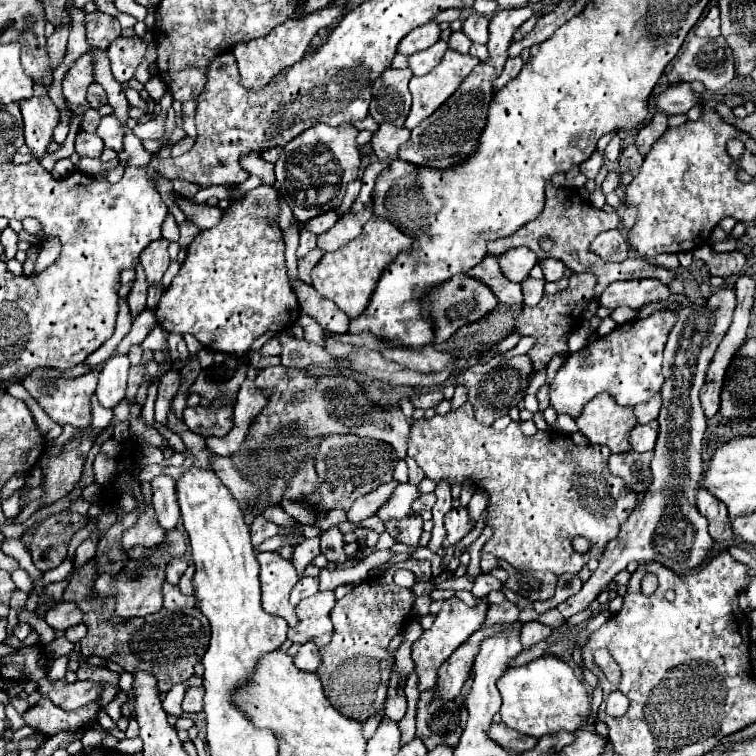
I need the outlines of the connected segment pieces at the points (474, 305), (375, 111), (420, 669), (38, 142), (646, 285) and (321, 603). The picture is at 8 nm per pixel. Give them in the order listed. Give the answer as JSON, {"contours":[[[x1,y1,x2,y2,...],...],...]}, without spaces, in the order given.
{"contours":[[[469,275,451,277,427,297,427,305,425,305,425,309,435,321,435,343,447,341,457,329,461,329,467,323,479,321,483,315,493,311,497,305,499,305,499,299,495,297,495,293,491,293,491,289,487,289,487,285,483,285,483,281,473,279]],[[385,69,381,77,373,83,373,99,369,115,377,123,393,123,401,127,411,109,411,93,407,83,411,79,411,69]],[[453,597,453,599,445,599,441,611,437,613,431,629,423,631,423,635,413,643,413,661,415,661,415,671,419,675,419,689,425,691,425,689,431,689,437,681,437,671,439,667,443,665,443,661,449,659,449,655,461,645,467,641,467,637,471,637,471,633,475,629,479,629,485,621,485,615,487,615,487,601,481,599,475,607,469,607,465,605,461,599]],[[35,85,33,97,23,99,21,115,25,121,25,143,31,147,35,159,43,159,47,155,47,147,53,141,53,129,59,123,59,111,47,95,47,89]],[[637,279,637,281,615,281,599,297,599,303,607,309,631,307,641,309,655,301,667,301,671,291,659,279]],[[319,591,309,599,303,599,295,611,301,619,295,629,289,629,287,637,293,643,307,643,315,641,319,647,327,645,333,637,333,625,329,619,329,613,335,605,333,591]]]}

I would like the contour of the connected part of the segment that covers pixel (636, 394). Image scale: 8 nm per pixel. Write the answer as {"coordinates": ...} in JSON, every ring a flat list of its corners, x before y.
{"coordinates":[[657,311,647,319,637,319,615,327,609,335,589,341,581,351,571,353,551,381,551,407,557,413,577,417,587,401,597,393,609,393,619,405,635,407,647,403,661,391,665,377,661,375,663,347,675,325,673,311]]}

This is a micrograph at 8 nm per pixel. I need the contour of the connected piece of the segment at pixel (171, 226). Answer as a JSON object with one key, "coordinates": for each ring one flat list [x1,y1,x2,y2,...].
{"coordinates":[[171,213,167,215,167,219,163,223,163,237,167,241,179,241,179,227,177,227,177,223,175,223,175,219,173,219]]}

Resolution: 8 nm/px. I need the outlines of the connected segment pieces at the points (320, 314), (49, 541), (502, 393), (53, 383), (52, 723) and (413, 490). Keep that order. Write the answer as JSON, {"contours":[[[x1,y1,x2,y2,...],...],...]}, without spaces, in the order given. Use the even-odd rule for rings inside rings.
{"contours":[[[289,281,297,301,301,305,301,311,305,315,311,315,323,329,331,333,347,333,349,315,343,313,331,299,319,297,319,293,313,289,313,285,305,285,303,281]],[[57,513,41,521,31,537,31,557,39,571,55,569,67,555,67,545,75,531,87,525,87,517,79,513]],[[497,353,489,361,485,361,485,363,477,361,475,365,461,371,457,375,457,383,465,385,469,389,467,401,473,405,477,421,483,425,491,425,497,417,507,415,511,405,517,405,523,399,523,391,529,387,529,381,533,377,531,373,533,373,533,365,527,355,507,359,505,353]],[[101,365,93,371,93,373,87,373,83,377,75,377,75,379,67,379,61,375,59,369,53,369,53,367,39,367,39,369,33,369,25,379,23,379,23,385,25,389,29,391,29,395,41,405,41,409,59,425,63,423,69,423,77,429,83,429,91,423,91,395,95,393,95,387,97,387,97,373,99,373]],[[101,697,81,709,75,711,63,711,61,707,55,707,53,701,41,699,37,705,33,705,25,715,25,723,33,727,41,737,51,737,61,731,85,731,93,723,97,723,99,711,103,709]],[[403,483,397,485,393,495,387,499,387,503,375,513,381,521,389,521,389,519,401,519,411,511,411,503,419,497,419,491,415,485]]]}

